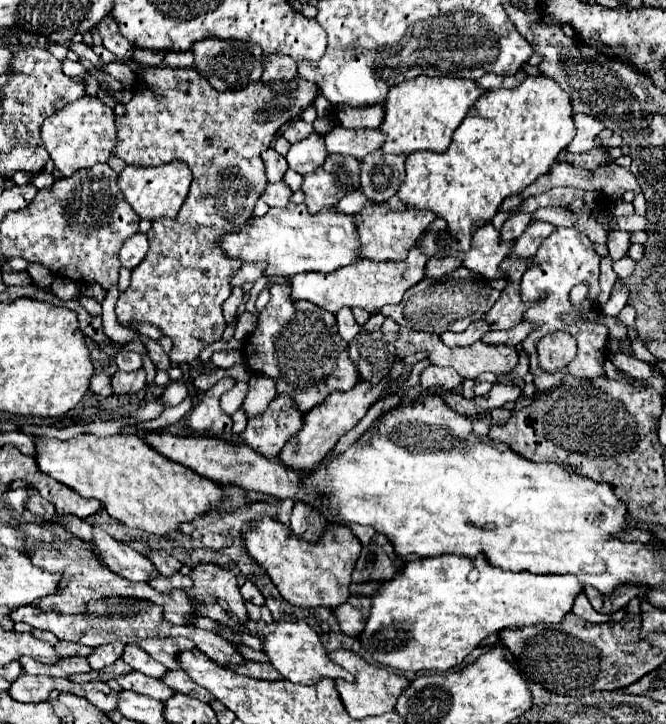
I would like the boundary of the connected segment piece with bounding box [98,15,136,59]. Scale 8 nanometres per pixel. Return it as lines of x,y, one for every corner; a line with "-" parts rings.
106,15
100,23
98,23
98,31
102,35
102,45
112,51
118,59
132,59
134,53
134,45
120,33
118,23
114,19
114,15

